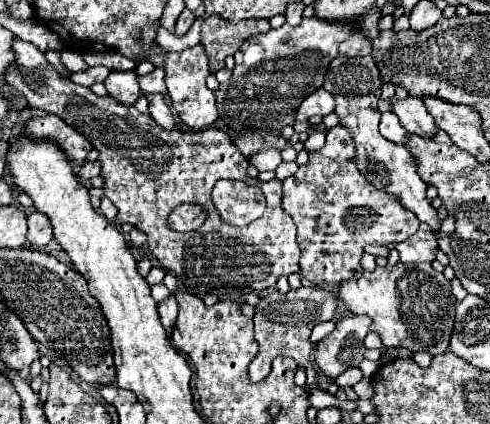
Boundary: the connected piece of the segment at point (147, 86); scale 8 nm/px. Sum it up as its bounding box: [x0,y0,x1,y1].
[139,66,167,95]

